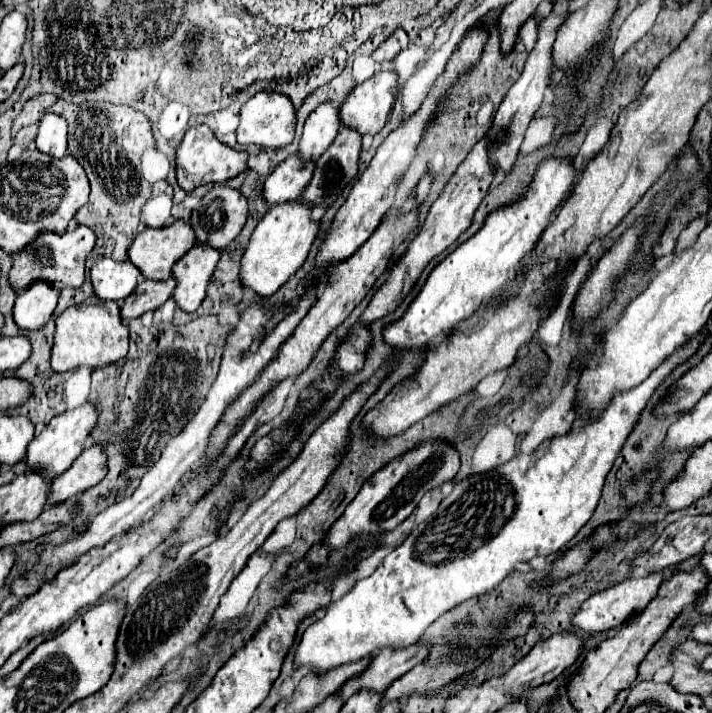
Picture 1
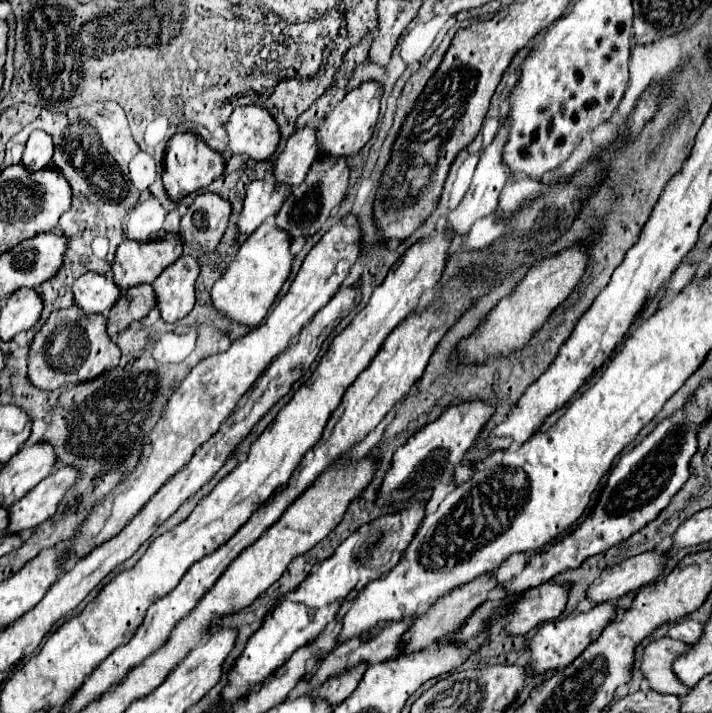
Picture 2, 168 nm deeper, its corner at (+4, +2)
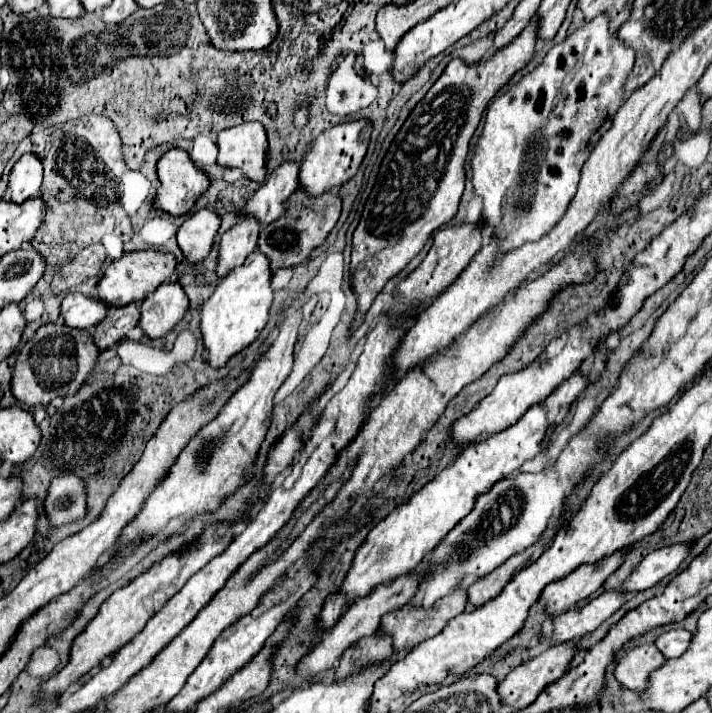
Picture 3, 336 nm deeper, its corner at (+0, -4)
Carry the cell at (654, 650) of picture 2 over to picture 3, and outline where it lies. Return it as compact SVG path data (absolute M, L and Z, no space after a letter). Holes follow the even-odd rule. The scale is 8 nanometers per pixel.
M641 644L627 652L625 658L619 660L615 668L615 678L629 690L643 692L649 688L651 672L655 672L659 666L665 664L665 656L661 654L655 644Z

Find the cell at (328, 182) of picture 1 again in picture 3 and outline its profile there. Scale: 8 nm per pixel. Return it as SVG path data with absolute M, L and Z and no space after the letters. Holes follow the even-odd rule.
M297 190L299 196L289 200L289 210L277 222L271 222L259 234L259 250L271 260L271 270L279 270L283 266L295 266L309 258L311 250L321 246L327 234L339 220L341 214L341 196L337 192L325 192L321 196L309 196L305 190Z

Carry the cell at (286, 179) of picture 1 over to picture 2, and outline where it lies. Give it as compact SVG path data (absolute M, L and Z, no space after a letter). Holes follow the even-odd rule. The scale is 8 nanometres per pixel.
M251 182L251 186L247 188L241 216L237 220L237 232L241 236L249 236L251 232L255 232L261 226L261 222L277 214L285 196L287 190L283 190L281 186L275 186L271 192L267 192L267 182Z

